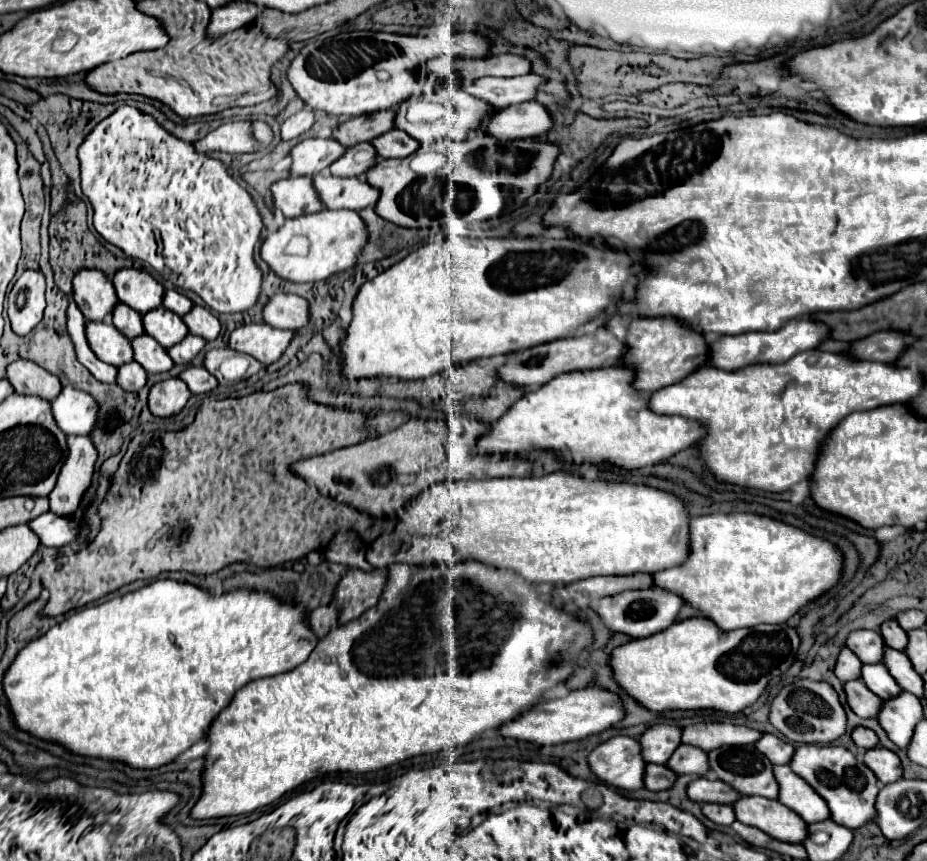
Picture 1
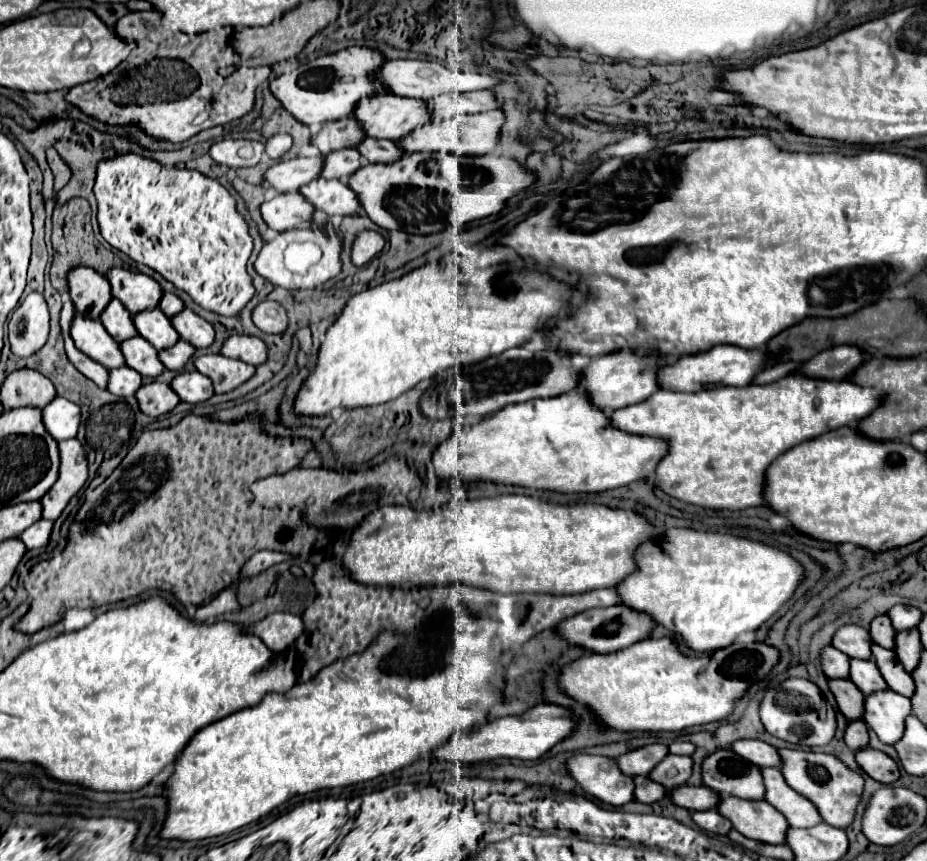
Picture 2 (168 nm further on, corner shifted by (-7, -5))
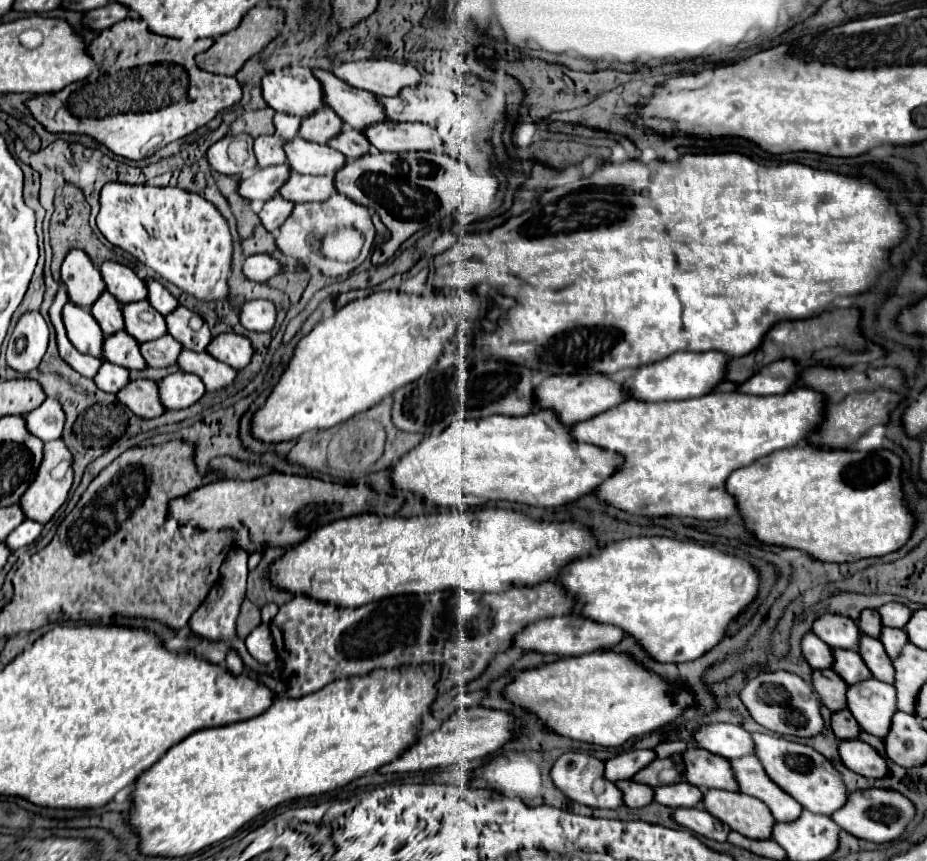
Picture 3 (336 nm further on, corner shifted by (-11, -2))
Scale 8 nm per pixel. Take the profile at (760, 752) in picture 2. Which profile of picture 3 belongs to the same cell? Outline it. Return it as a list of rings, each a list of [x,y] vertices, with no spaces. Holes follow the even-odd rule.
[[[702,724],[694,732],[694,746],[710,750],[718,756],[726,756],[728,760],[756,754],[756,746],[752,746],[752,736],[732,724]]]

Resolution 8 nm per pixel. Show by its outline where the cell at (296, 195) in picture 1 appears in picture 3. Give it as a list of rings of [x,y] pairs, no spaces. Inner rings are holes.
[[[274,196],[272,200],[268,200],[262,206],[262,210],[258,212],[258,218],[268,232],[276,234],[280,224],[284,224],[284,220],[290,216],[292,208],[294,208],[294,204],[290,204],[290,200],[284,200],[282,196]]]

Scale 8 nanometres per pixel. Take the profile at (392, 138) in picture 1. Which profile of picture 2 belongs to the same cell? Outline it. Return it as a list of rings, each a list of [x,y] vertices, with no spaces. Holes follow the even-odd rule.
[[[362,139],[358,145],[354,145],[354,149],[368,163],[390,163],[402,157],[396,143],[388,139]]]

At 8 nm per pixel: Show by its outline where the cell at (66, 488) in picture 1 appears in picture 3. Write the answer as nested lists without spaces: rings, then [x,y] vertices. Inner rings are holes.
[[[62,438],[60,440],[54,440],[54,442],[46,442],[44,444],[44,462],[38,468],[34,482],[30,484],[30,488],[26,490],[26,494],[20,500],[26,518],[36,520],[40,524],[46,524],[56,514],[56,510],[66,502],[68,492],[72,488],[72,482],[74,482],[72,452],[68,452],[68,446],[64,444]]]

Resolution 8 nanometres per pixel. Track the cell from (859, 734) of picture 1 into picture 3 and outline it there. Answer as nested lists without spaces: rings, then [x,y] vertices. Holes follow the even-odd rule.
[[[840,710],[832,714],[832,722],[830,722],[834,734],[840,740],[850,740],[850,738],[858,738],[860,734],[860,726],[856,724],[856,718],[848,712],[848,710]]]

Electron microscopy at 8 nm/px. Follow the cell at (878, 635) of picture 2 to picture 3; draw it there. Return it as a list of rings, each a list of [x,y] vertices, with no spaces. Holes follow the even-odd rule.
[[[864,610],[860,620],[858,620],[858,626],[864,634],[872,636],[872,638],[880,638],[880,628],[882,628],[882,620],[880,620],[880,614],[876,610]]]

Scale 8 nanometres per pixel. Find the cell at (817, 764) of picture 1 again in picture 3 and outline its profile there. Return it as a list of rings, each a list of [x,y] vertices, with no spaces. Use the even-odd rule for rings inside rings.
[[[752,734],[752,738],[756,744],[756,756],[762,762],[762,766],[766,768],[768,776],[782,790],[786,790],[790,796],[794,796],[806,810],[810,810],[814,814],[832,816],[832,812],[840,810],[846,804],[848,792],[846,792],[842,774],[818,750],[814,750],[806,744],[788,742],[780,736],[772,736],[772,734]]]

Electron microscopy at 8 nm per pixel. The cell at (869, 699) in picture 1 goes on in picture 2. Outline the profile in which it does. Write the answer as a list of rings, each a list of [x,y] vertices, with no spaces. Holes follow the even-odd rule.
[[[828,679],[828,687],[838,703],[840,713],[852,721],[852,719],[860,719],[862,705],[864,705],[864,695],[860,691],[856,691],[856,685],[850,679]]]

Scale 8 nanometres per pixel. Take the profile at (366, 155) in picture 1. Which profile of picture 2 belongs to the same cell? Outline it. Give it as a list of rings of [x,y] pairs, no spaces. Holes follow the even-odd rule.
[[[354,149],[332,151],[332,153],[324,155],[320,177],[348,181],[348,177],[350,177],[356,169],[360,169],[360,165],[362,165],[362,159],[360,159],[360,153],[358,153],[358,151],[354,151]],[[340,173],[348,173],[348,175],[340,175]]]

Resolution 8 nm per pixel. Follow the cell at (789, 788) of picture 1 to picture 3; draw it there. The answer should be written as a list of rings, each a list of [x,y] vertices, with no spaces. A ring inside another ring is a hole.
[[[756,756],[736,758],[730,764],[734,768],[740,792],[762,800],[776,816],[776,822],[792,822],[796,816],[800,816],[804,808],[796,804],[796,800],[790,798],[788,792],[784,792],[776,782],[770,780]]]

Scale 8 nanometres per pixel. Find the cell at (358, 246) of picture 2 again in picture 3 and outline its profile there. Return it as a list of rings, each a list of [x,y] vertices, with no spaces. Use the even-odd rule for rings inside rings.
[[[334,194],[330,200],[326,202],[304,202],[304,204],[296,204],[290,218],[280,226],[280,232],[276,234],[276,244],[280,248],[280,252],[284,256],[290,256],[302,264],[308,264],[308,268],[318,268],[330,276],[340,276],[340,274],[346,274],[350,270],[354,270],[356,266],[360,266],[368,254],[372,252],[374,248],[374,240],[376,240],[376,228],[368,216],[368,210],[360,204],[354,204],[350,198],[346,198],[344,194]],[[342,226],[352,226],[356,228],[362,236],[364,236],[364,246],[362,246],[362,252],[356,260],[352,262],[340,262],[340,260],[334,260],[334,258],[328,258],[322,254],[322,242],[328,234],[336,232],[338,228]]]

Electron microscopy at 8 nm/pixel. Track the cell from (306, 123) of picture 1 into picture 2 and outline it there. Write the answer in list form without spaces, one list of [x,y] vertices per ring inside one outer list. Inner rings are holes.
[[[276,133],[266,141],[266,155],[270,159],[280,159],[292,147],[292,137],[288,133]]]

